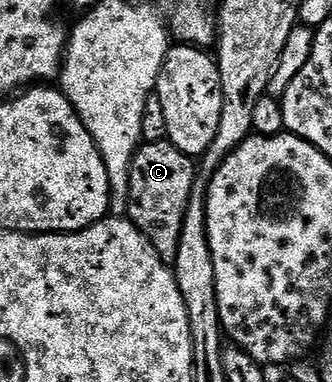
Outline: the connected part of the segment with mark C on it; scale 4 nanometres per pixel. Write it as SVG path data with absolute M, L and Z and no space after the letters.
M167 139L143 143L134 154L125 215L138 227L140 234L152 242L156 254L167 262L173 262L176 250L180 250L180 230L184 230L184 214L192 198L195 179L195 161Z

